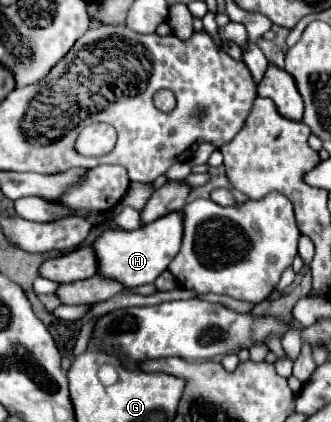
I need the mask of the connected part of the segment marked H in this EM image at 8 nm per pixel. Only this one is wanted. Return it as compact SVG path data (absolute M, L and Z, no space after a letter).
M183 211L167 213L165 217L159 217L155 223L147 223L135 231L105 229L103 235L93 243L99 257L99 273L107 273L107 277L119 277L125 289L153 283L179 253L181 239L183 239Z

